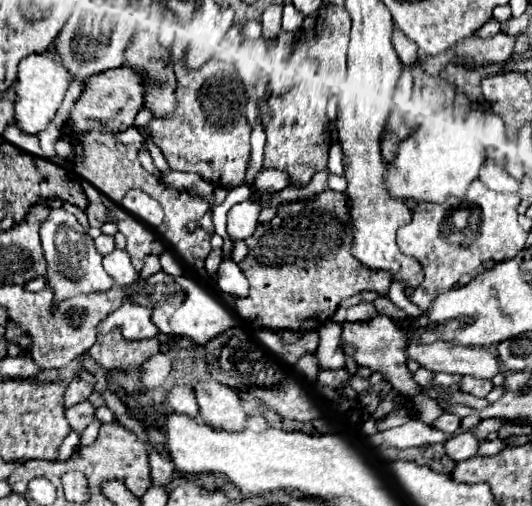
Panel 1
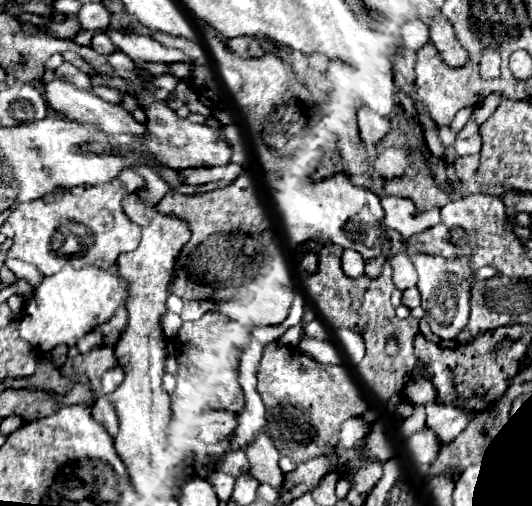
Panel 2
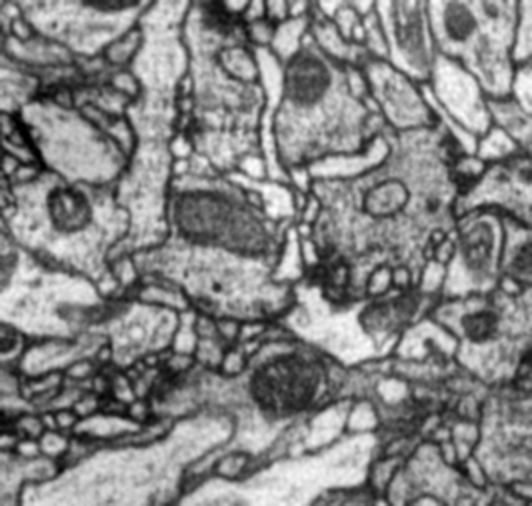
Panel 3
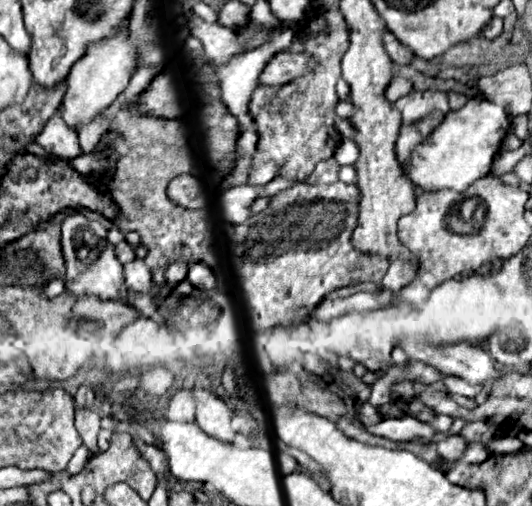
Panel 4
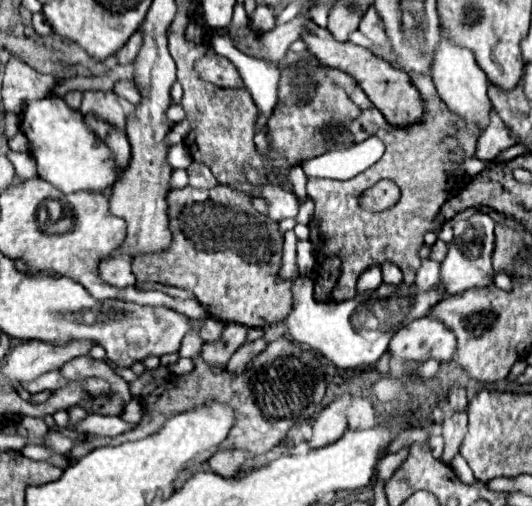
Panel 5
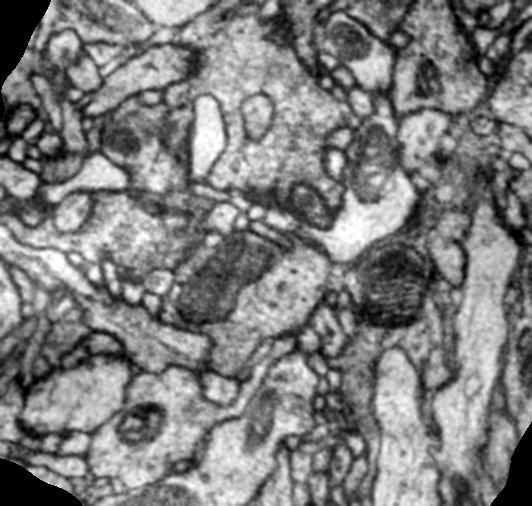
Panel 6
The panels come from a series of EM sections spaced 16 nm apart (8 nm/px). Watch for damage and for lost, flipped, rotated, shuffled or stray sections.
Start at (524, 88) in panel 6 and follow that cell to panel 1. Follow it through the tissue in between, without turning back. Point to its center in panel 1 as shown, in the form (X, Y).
(20, 420)

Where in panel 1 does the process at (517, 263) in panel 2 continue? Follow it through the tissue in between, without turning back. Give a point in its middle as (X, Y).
(60, 333)

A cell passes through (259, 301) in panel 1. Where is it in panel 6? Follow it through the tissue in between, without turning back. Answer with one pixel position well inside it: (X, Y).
(236, 294)

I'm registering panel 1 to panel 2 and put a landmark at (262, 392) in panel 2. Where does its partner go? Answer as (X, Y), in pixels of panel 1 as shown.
(245, 130)

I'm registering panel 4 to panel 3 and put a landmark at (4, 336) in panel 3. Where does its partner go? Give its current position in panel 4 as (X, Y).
(509, 335)

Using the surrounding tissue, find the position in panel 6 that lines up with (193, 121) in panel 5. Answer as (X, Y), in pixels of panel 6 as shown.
(108, 259)

